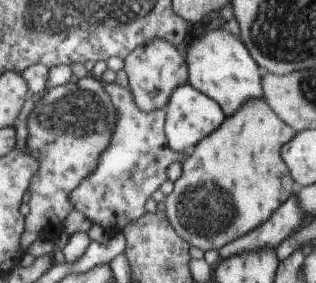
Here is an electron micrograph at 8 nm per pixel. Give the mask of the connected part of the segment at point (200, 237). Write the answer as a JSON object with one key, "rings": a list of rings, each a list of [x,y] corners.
{"rings":[[[253,98],[245,102],[233,116],[227,116],[219,129],[191,149],[182,163],[180,178],[174,182],[173,191],[166,196],[164,213],[175,232],[190,246],[207,251],[223,248],[228,242],[243,237],[267,222],[297,189],[283,157],[284,145],[297,133],[263,98]]]}

